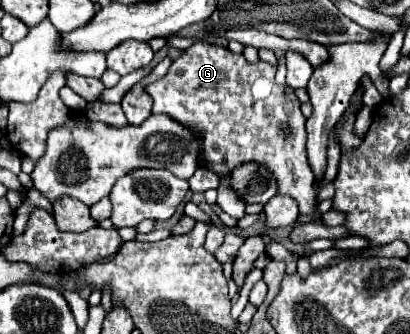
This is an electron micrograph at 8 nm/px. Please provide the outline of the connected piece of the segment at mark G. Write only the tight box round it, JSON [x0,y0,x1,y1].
[144,42,316,214]

